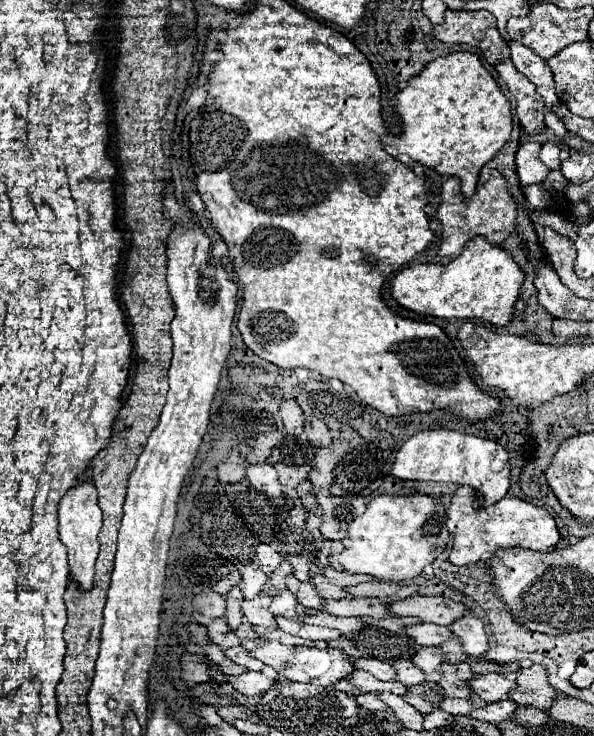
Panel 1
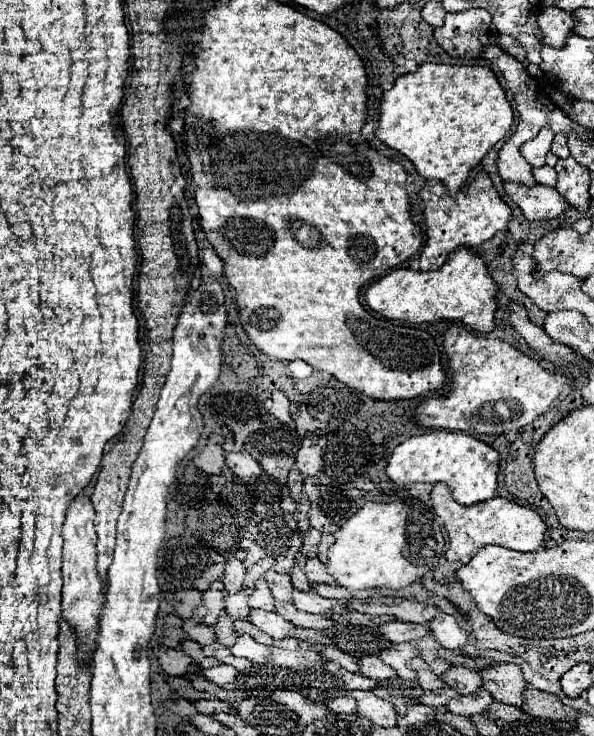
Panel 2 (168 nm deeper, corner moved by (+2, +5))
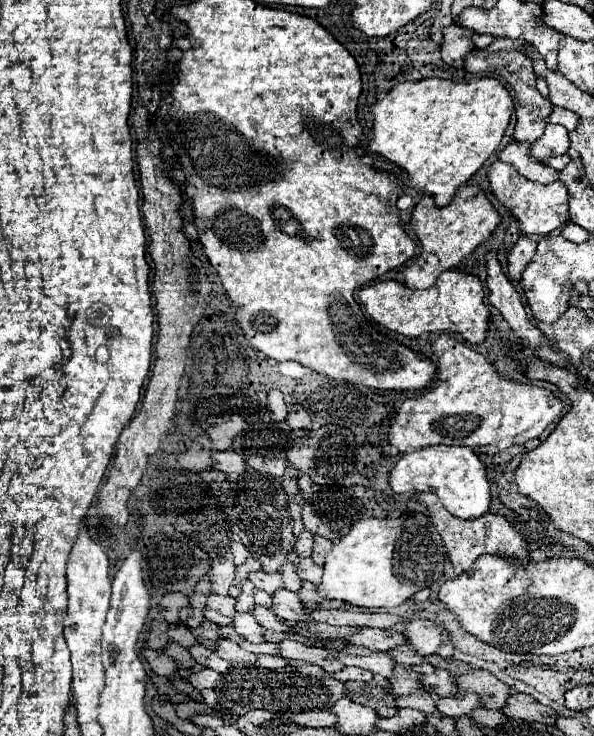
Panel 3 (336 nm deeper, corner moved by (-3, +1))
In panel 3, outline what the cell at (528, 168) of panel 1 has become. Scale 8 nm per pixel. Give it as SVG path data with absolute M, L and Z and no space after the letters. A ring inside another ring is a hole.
M546 125L544 135L532 143L532 157L536 157L538 161L546 159L546 157L556 157L556 155L564 155L570 149L570 137L568 131L562 125Z

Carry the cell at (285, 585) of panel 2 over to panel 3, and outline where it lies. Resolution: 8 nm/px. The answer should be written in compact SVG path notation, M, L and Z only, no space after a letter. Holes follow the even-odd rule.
M262 569L260 571L252 571L248 575L248 579L258 587L258 589L264 589L268 595L272 595L276 589L282 587L282 575L280 573L264 573Z

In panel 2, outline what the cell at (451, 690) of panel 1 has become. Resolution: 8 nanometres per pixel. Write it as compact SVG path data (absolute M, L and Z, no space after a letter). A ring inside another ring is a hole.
M417 657L417 659L413 659L409 665L411 665L413 669L417 669L417 683L419 683L419 687L429 689L429 691L435 691L435 689L443 689L443 687L445 687L443 679L437 677L423 659Z

